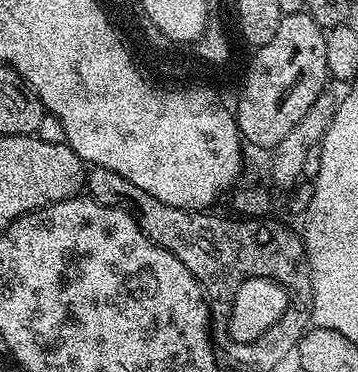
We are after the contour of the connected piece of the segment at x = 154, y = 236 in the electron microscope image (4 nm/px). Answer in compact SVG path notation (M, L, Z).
M93 167L86 176L86 192L107 208L129 212L134 222L158 246L174 254L194 274L204 289L210 304L210 328L213 333L227 333L231 318L232 300L236 291L253 276L272 277L288 290L297 288L304 294L312 291L312 274L306 259L303 239L280 224L276 232L256 218L219 220L204 210L189 210L158 202L154 194L134 186L130 178L109 168Z

